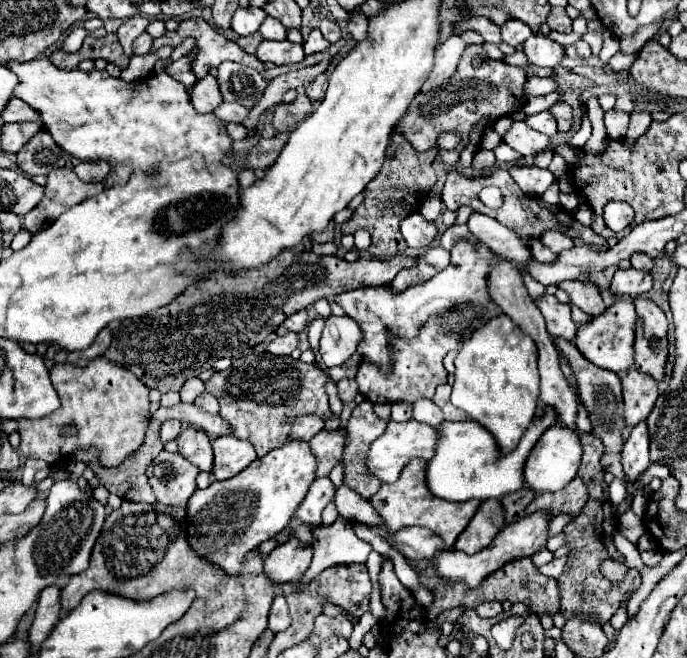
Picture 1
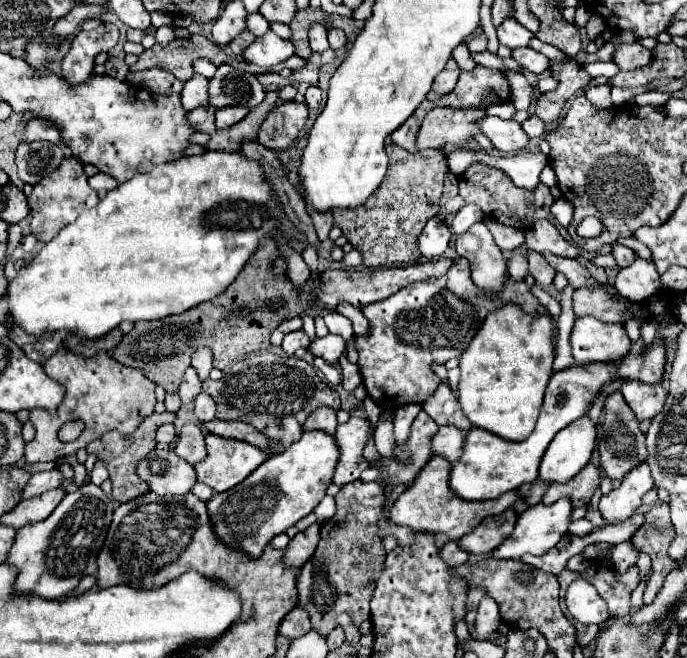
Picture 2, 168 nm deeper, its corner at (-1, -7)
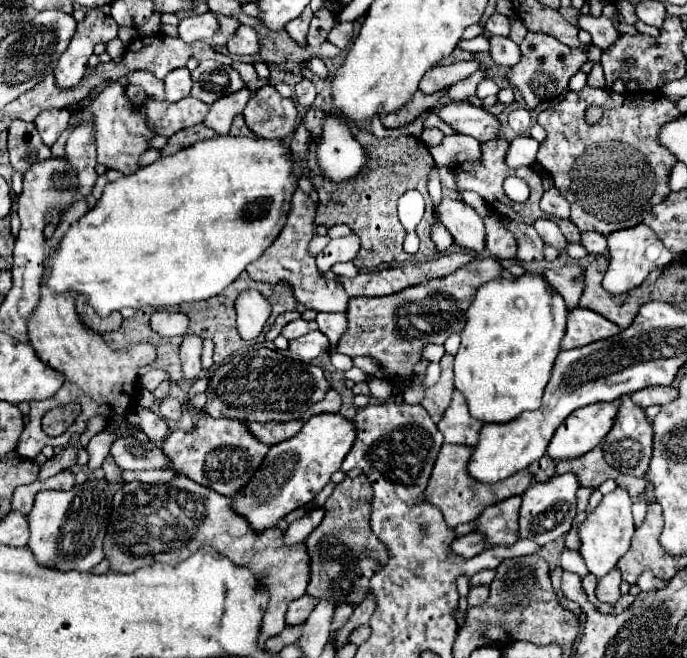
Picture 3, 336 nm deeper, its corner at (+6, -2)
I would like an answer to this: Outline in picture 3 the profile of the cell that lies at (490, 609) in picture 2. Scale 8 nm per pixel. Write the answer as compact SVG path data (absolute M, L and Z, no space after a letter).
M473 586L469 590L467 602L469 606L481 606L483 602L487 602L487 598L489 598L489 586Z

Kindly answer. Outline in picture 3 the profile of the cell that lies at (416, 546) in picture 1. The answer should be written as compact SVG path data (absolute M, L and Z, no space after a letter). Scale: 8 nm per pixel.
M471 532L471 534L465 534L461 538L455 538L451 542L451 550L463 558L473 558L477 556L481 550L485 548L485 542L483 542L483 536L477 534L477 532Z

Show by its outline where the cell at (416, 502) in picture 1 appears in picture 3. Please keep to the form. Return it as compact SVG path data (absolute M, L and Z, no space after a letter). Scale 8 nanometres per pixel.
M443 444L439 450L439 456L435 460L429 484L423 494L425 502L429 502L431 506L437 506L443 512L443 518L449 528L475 520L477 514L481 514L481 510L497 504L501 500L507 500L511 496L521 496L533 484L533 476L527 470L523 470L521 474L513 474L513 478L507 478L505 482L497 482L493 486L481 486L481 482L473 482L473 478L469 478L469 474L465 474L465 462L469 462L469 454L473 454L473 448L469 448L469 446Z

